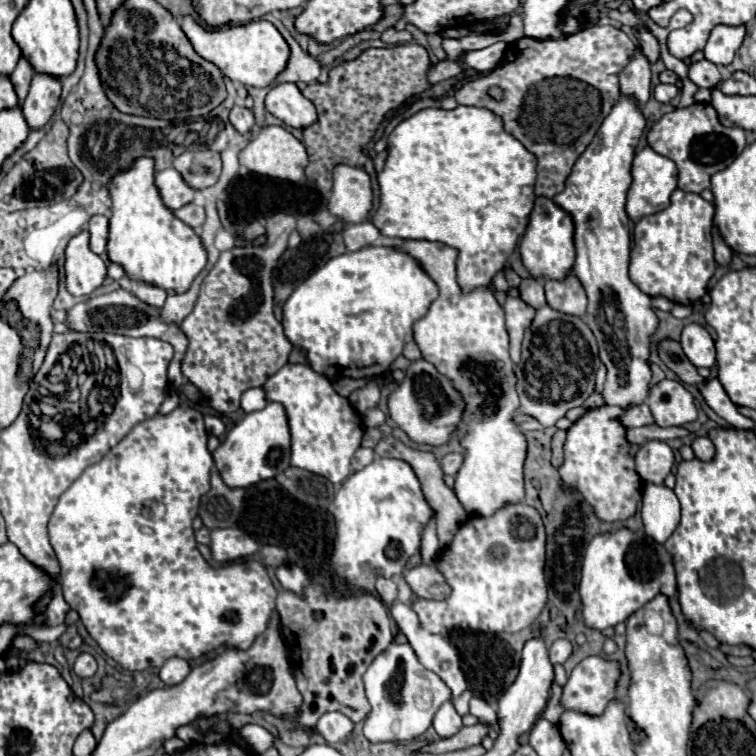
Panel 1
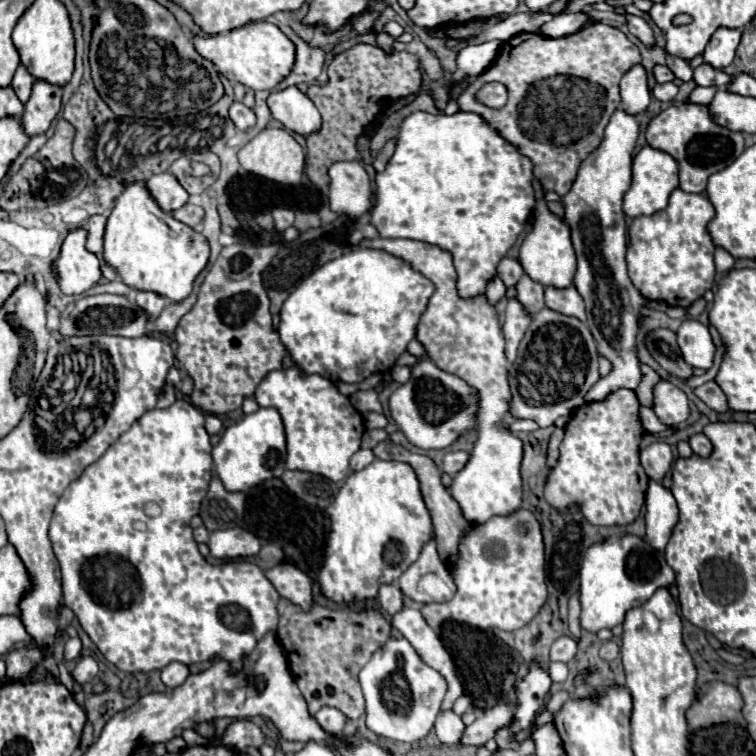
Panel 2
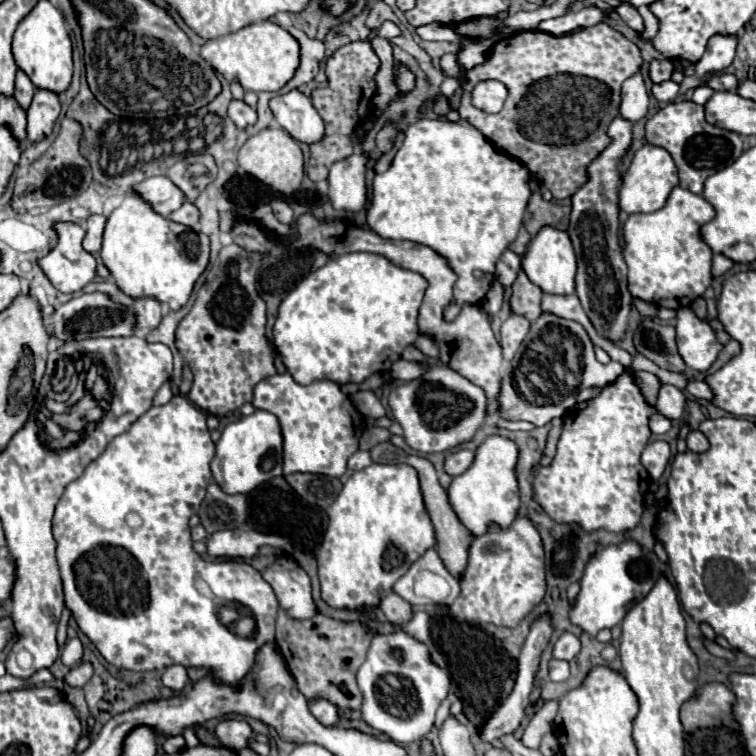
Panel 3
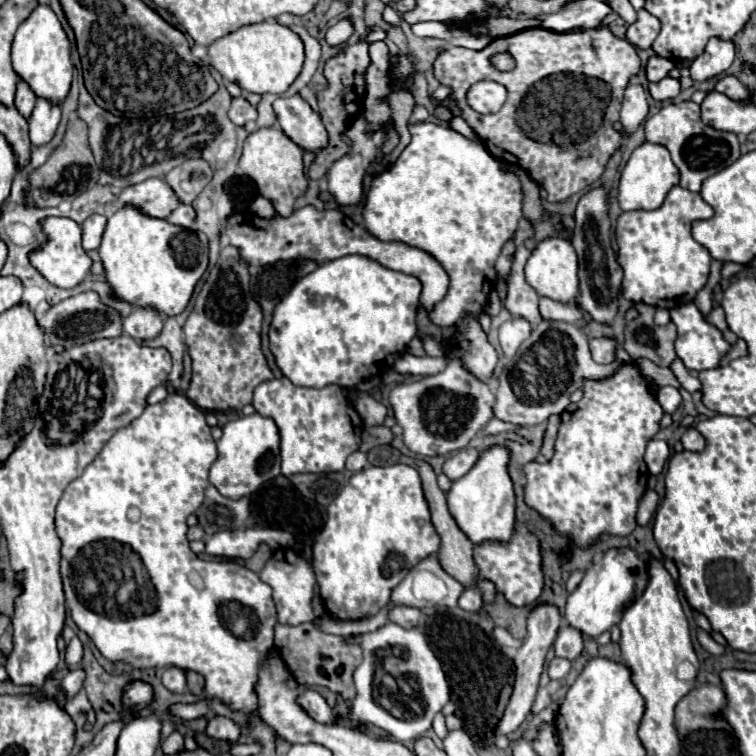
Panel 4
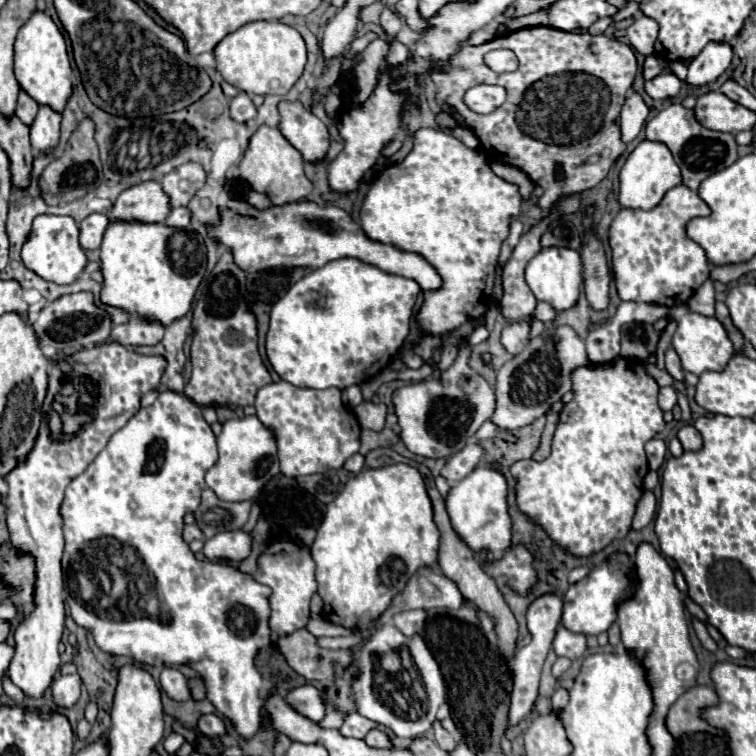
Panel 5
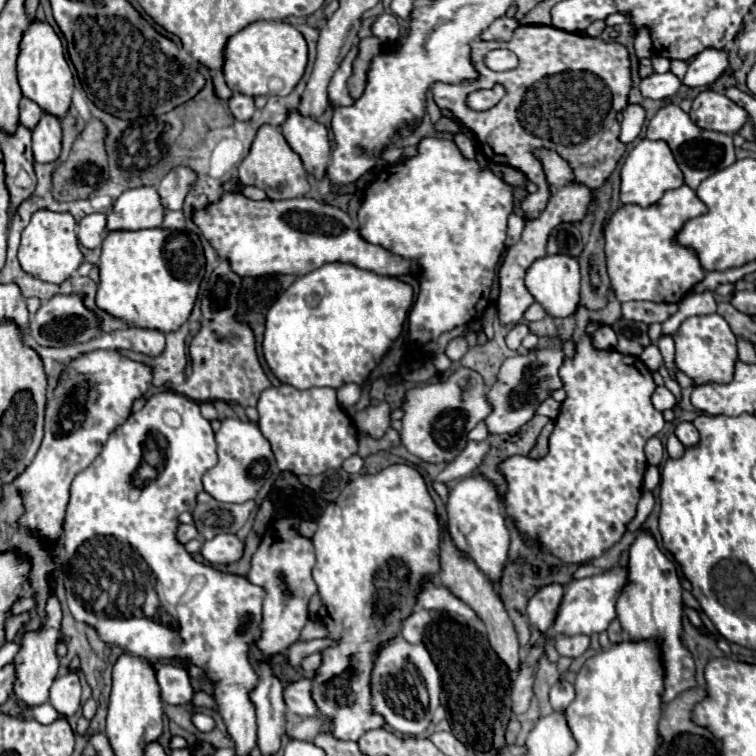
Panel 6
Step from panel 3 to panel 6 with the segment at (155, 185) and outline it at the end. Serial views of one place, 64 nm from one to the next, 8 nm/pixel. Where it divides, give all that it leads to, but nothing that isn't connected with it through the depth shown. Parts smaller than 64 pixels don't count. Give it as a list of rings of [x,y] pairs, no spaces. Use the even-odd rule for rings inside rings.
[[[138,186],[120,194],[114,202],[112,212],[108,214],[106,230],[140,230],[140,228],[158,228],[164,220],[164,206],[160,204],[160,194],[156,186]]]

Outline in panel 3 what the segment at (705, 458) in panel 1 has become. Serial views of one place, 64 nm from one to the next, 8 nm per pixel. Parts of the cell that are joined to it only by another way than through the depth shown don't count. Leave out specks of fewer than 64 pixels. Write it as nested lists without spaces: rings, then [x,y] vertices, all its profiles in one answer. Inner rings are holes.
[[[690,432],[686,438],[686,444],[688,444],[688,450],[692,452],[706,452],[710,448],[710,442],[702,432]]]

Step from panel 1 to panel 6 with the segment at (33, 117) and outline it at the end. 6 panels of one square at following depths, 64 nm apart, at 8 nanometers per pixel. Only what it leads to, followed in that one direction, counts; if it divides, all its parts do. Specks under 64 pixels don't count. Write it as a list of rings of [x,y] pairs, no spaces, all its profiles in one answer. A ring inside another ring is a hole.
[[[42,114],[40,122],[32,130],[32,152],[36,162],[54,162],[60,154],[60,120],[52,114]]]

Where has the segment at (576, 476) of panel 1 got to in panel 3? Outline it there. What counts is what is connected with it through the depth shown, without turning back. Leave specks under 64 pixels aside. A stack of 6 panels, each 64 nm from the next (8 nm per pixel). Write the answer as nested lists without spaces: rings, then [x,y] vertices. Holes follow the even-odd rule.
[[[624,372],[616,382],[600,392],[598,398],[584,404],[576,404],[564,416],[564,430],[558,442],[556,458],[550,466],[536,468],[534,500],[556,520],[556,522],[580,522],[584,530],[610,530],[624,532],[640,522],[644,500],[650,486],[650,476],[640,462],[640,454],[650,438],[648,418],[656,410],[648,406],[640,394],[630,372]]]

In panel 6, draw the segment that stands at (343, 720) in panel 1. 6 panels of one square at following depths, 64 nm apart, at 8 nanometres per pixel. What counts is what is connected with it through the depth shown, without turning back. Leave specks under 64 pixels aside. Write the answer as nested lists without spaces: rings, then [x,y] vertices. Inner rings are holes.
[[[298,680],[284,688],[284,702],[290,712],[298,714],[300,718],[314,718],[318,716],[318,708],[312,700],[312,682],[310,680]]]

